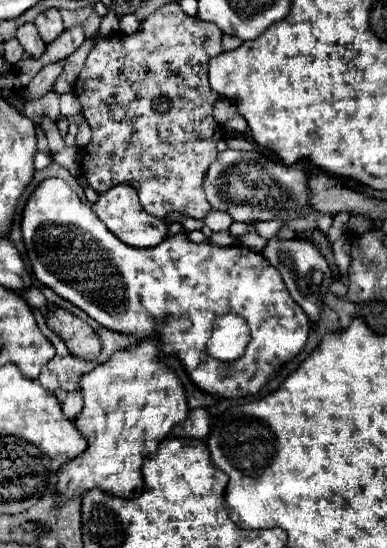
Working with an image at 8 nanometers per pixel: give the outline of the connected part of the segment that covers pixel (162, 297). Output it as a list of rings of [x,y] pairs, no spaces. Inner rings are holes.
[[[59,178],[43,180],[43,184],[39,184],[27,198],[21,214],[21,234],[33,274],[41,284],[53,288],[61,298],[79,306],[105,328],[133,334],[135,338],[151,336],[155,328],[159,328],[157,336],[165,344],[163,354],[177,354],[193,384],[203,392],[223,398],[257,394],[261,386],[279,370],[279,366],[295,358],[307,342],[307,330],[311,330],[311,326],[307,328],[307,314],[299,308],[299,304],[295,304],[295,300],[291,300],[283,278],[271,264],[267,264],[263,254],[257,254],[243,244],[227,248],[213,246],[211,242],[195,244],[185,236],[185,232],[181,232],[169,236],[155,248],[131,248],[107,232],[107,226],[91,212],[91,206],[85,204],[81,196]],[[229,312],[247,320],[251,328],[251,342],[241,358],[221,362],[207,354],[205,342],[211,336],[213,320]]]

